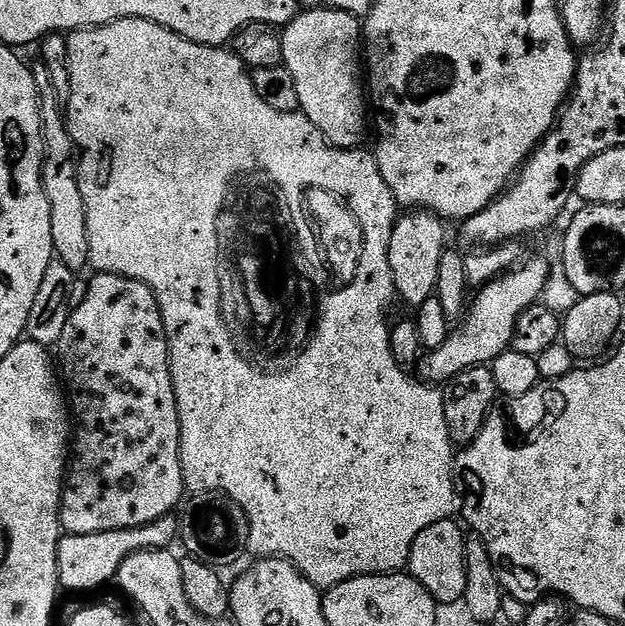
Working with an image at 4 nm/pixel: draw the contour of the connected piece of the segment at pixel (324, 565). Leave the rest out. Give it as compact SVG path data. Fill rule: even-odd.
M120 19L96 29L76 29L66 37L66 41L71 98L64 116L66 129L78 150L78 182L88 219L89 268L99 273L118 273L136 279L154 292L168 339L170 370L180 419L180 459L187 490L224 493L231 497L246 513L250 524L247 550L251 554L254 552L253 556L258 559L281 557L283 561L292 562L323 591L353 577L405 570L416 535L420 535L424 527L432 527L432 523L449 521L455 516L456 449L450 439L448 419L444 419L443 390L423 383L417 376L409 377L398 366L390 350L386 308L390 300L395 300L396 294L392 267L388 267L388 243L392 243L400 206L388 183L384 183L384 175L380 175L377 156L373 152L365 153L362 147L337 149L326 142L321 131L302 112L285 113L276 111L276 107L268 107L268 103L256 95L251 70L229 48L192 43L176 35L176 31L160 27L160 23L148 19ZM270 166L280 167L288 182L277 177ZM305 185L322 185L325 189L334 189L334 193L350 197L350 210L360 223L360 263L354 278L342 290L330 289L332 277L327 266L317 265L315 261L316 241L308 228L308 214L296 207L297 190ZM296 253L304 253L308 259L306 263L296 263Z

